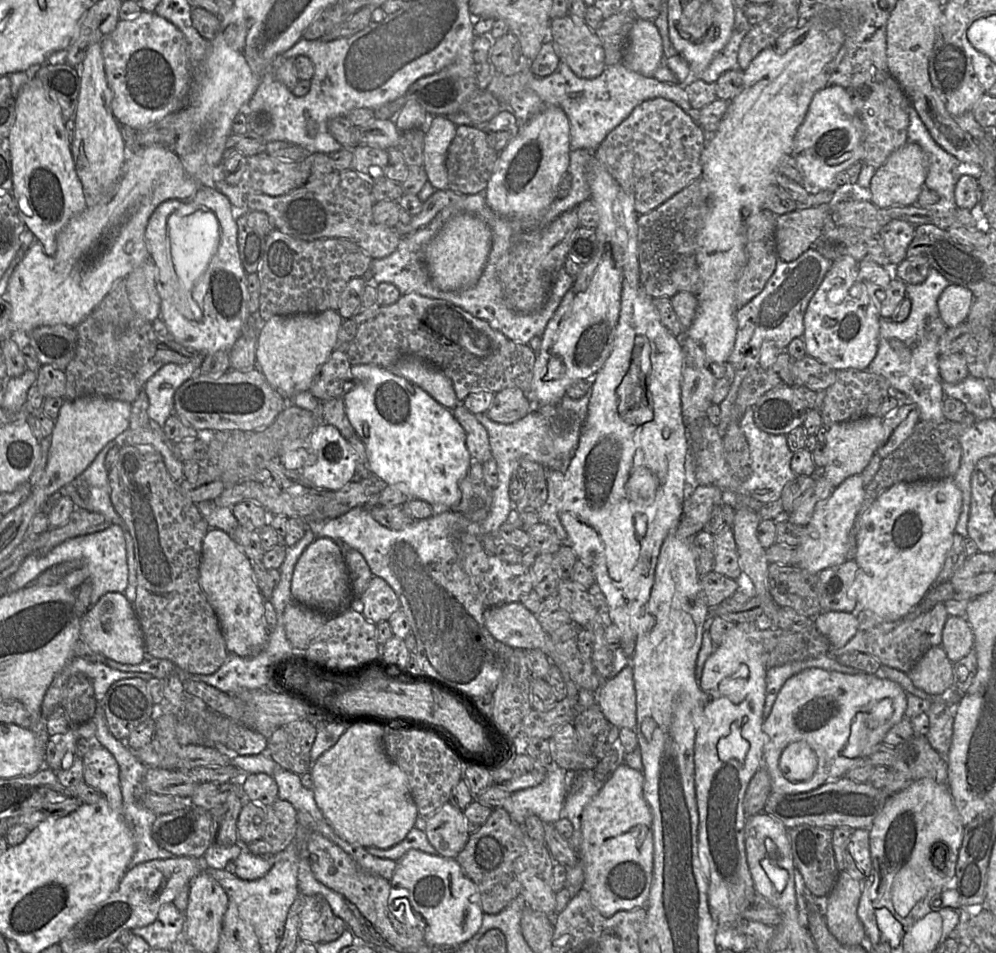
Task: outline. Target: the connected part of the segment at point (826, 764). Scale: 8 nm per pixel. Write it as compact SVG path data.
M820 668L805 669L781 687L772 710L764 719L765 746L762 766L771 781L771 792L799 794L846 775L852 768L870 763L873 748L883 743L887 731L905 717L907 692L898 683L860 672L845 674Z

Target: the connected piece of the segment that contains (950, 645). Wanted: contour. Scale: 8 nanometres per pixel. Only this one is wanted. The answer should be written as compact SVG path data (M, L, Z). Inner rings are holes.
M949 616L942 632L941 647L952 663L956 663L973 650L974 635L965 618Z

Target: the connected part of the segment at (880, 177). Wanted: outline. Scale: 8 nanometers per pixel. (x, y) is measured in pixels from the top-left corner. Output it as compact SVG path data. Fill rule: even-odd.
M906 142L894 151L885 163L875 170L869 185L870 201L879 208L902 207L915 204L927 176L926 155L916 143Z

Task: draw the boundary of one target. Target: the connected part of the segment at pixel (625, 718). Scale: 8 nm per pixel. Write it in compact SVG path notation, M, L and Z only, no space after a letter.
M631 664L601 685L596 703L611 726L635 730L636 692Z

